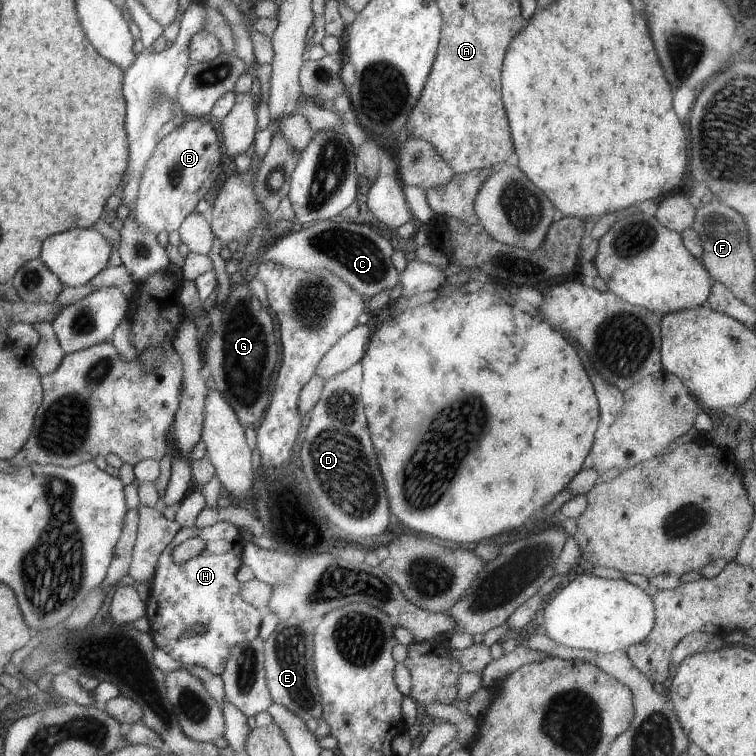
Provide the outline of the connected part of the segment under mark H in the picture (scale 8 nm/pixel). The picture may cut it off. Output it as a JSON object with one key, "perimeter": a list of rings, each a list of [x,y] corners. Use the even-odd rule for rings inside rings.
{"perimeter":[[[215,522],[209,527],[199,529],[194,525],[191,527],[181,527],[173,536],[168,546],[161,550],[154,572],[150,580],[150,590],[145,604],[145,617],[149,621],[149,634],[157,649],[165,652],[173,661],[179,662],[183,667],[199,666],[207,673],[220,676],[223,673],[223,666],[228,656],[231,645],[237,644],[241,640],[251,640],[257,637],[262,611],[252,608],[249,604],[241,601],[238,594],[240,583],[235,579],[235,575],[242,564],[242,549],[245,540],[241,538],[239,530],[229,522]],[[198,536],[205,543],[205,548],[198,556],[178,564],[171,559],[171,550],[189,537]],[[195,623],[205,626],[205,632],[192,635],[187,638],[178,636],[183,630]]]}

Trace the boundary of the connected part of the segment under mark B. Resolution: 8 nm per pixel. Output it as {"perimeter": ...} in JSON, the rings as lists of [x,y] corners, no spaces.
{"perimeter":[[[187,119],[167,136],[156,142],[151,155],[147,158],[140,173],[134,206],[130,210],[132,222],[145,233],[157,235],[160,232],[174,232],[187,214],[194,211],[197,202],[214,185],[221,173],[221,155],[219,134],[207,120]]]}

